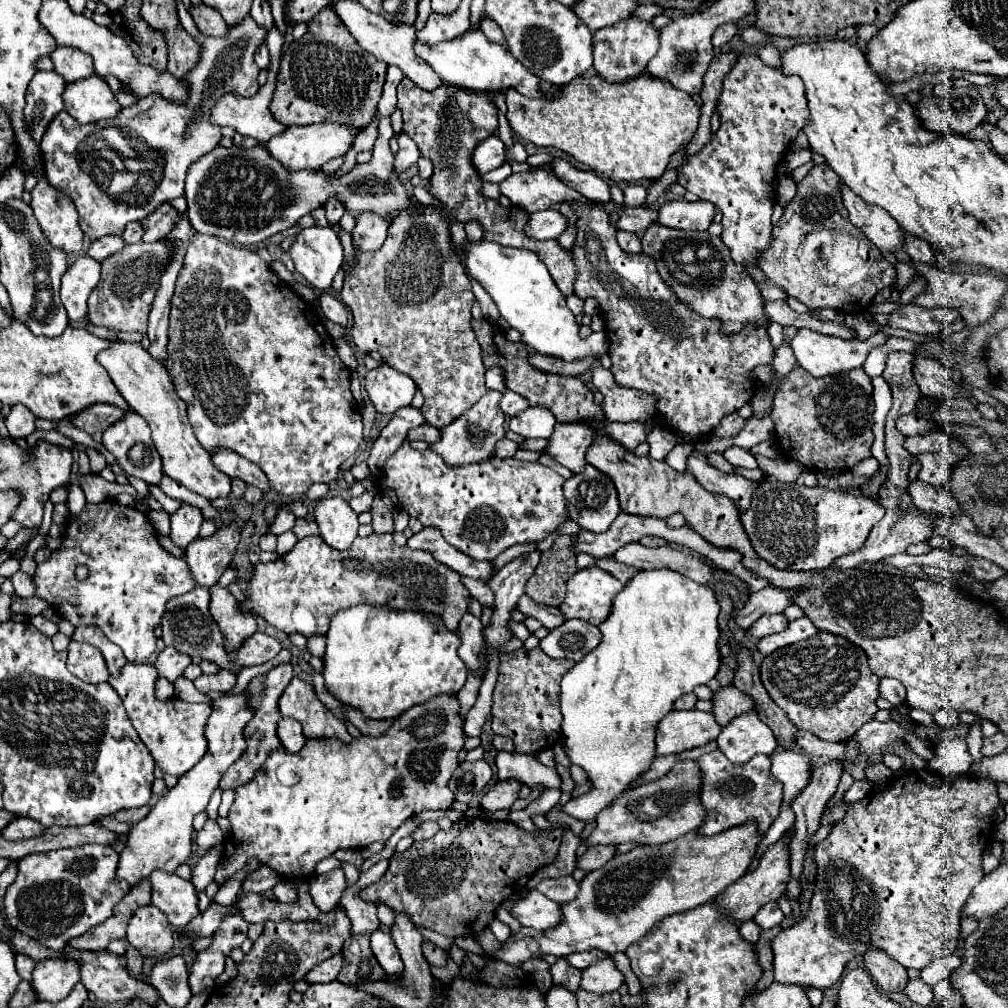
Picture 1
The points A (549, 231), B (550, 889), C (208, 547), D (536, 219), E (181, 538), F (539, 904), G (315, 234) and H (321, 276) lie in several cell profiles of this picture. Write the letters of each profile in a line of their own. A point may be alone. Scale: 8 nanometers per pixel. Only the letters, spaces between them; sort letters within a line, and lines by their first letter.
A D
B
C
E
F
G H

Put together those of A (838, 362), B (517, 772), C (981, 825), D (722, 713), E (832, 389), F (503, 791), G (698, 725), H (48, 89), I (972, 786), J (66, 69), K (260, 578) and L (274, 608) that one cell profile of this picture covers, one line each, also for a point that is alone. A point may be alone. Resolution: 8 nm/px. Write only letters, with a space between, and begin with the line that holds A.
A
B
C I
D
E
F
G
H
J
K L

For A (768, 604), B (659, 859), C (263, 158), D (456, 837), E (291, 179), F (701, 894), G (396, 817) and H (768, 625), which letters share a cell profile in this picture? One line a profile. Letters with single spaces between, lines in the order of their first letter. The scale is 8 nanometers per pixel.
A
B F
C E
D
G
H

